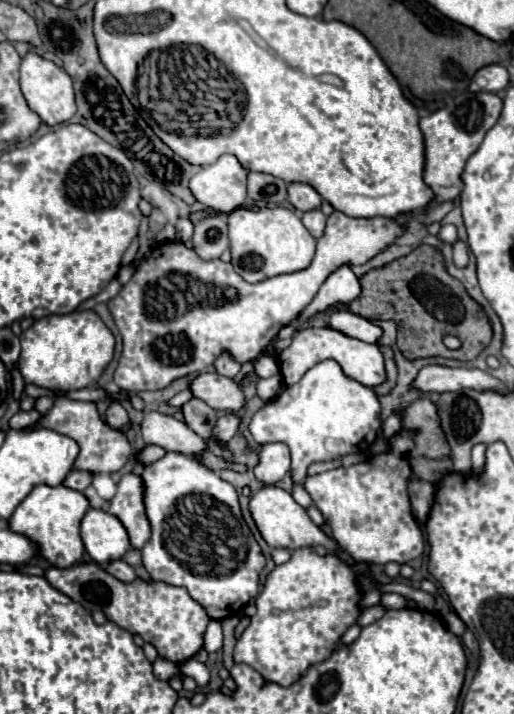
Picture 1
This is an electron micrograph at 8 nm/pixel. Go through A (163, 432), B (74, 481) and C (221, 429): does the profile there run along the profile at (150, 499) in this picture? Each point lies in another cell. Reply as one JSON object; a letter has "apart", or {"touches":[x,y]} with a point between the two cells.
{"A":{"touches":[183,454]},"B":"apart","C":"apart"}

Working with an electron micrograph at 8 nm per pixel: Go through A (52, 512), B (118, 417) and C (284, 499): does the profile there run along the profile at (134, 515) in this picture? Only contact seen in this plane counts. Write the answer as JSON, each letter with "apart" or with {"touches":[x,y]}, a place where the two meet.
{"A":"apart","B":"apart","C":"apart"}

